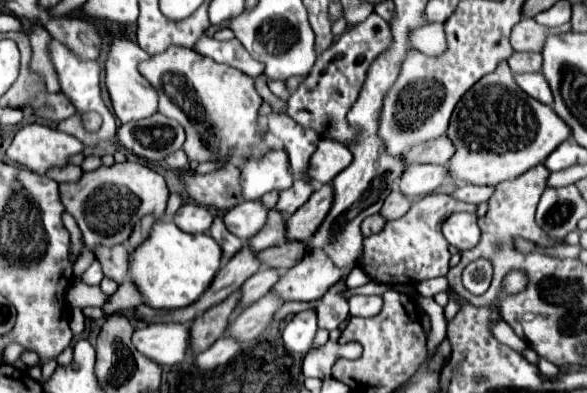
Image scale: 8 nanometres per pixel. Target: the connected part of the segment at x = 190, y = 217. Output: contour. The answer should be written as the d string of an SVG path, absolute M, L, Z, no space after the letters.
M189 202L189 204L183 204L179 208L179 212L173 216L173 222L183 232L189 232L189 234L205 234L211 228L213 214L205 206L199 206L195 202Z

